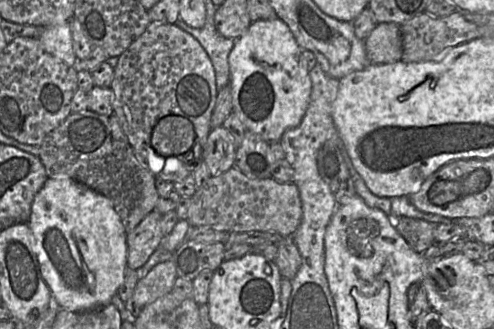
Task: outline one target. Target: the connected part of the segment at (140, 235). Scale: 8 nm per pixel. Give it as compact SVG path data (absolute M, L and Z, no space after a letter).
M152 210L127 233L127 266L133 270L142 267L159 246L162 238L162 214Z

